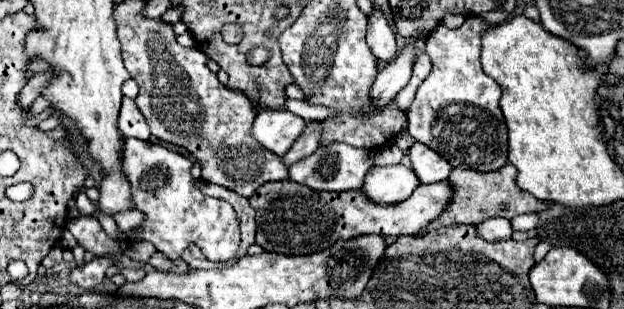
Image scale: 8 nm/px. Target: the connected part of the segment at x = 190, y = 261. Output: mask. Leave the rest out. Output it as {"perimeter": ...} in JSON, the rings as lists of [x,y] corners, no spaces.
{"perimeter":[[[189,244],[189,246],[185,248],[185,252],[181,254],[181,258],[185,260],[185,264],[187,264],[189,268],[205,270],[213,268],[226,268],[227,266],[232,266],[235,264],[237,260],[237,258],[235,258],[229,262],[211,262],[211,260],[207,260],[207,258],[203,256],[203,252],[201,252],[201,250],[197,250],[197,246],[193,246],[193,244]]]}

